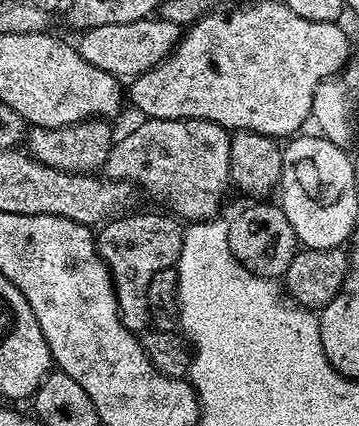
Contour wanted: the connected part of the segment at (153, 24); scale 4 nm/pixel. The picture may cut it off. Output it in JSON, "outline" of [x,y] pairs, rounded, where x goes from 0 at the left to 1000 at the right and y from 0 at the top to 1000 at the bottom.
{"outline":[[[421,42],[242,66],[212,94],[212,110],[234,146],[256,146],[256,155],[331,183],[370,183],[423,164],[460,131],[474,129],[510,82],[510,68],[490,52]]]}

